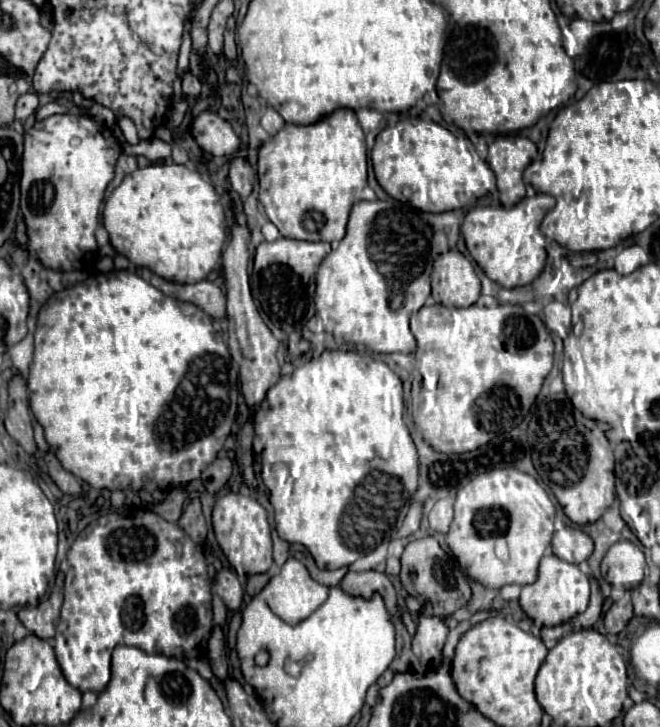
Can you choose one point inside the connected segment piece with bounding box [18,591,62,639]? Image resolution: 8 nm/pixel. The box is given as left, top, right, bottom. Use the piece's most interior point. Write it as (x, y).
(41, 620)

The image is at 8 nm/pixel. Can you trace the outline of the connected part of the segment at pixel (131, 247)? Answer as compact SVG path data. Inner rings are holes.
M192 161L183 165L156 163L126 175L124 181L106 199L102 217L104 227L110 235L110 243L118 253L126 255L134 265L148 267L156 275L174 283L202 281L220 259L228 229L220 195L216 193L208 177L200 173Z

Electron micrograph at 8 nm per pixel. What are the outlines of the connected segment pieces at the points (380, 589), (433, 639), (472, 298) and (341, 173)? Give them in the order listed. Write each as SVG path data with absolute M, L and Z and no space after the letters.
M350 571L340 587L354 595L354 597L364 597L364 599L370 599L374 593L380 593L384 603L386 603L386 609L392 617L392 623L394 623L394 629L396 629L396 639L412 639L404 627L404 623L400 621L400 615L398 615L398 609L396 609L396 591L390 583L390 579L384 575L384 573L378 573L378 571Z
M420 613L418 625L416 625L416 635L412 639L412 649L418 657L432 657L438 659L448 635L448 625L444 623L442 617L432 617Z
M448 251L434 261L432 297L446 307L470 307L480 297L480 279L460 251Z
M336 109L310 125L288 123L274 137L264 141L264 145L258 151L258 199L264 205L268 219L278 227L280 235L306 241L340 241L346 235L346 223L350 209L356 203L356 194L359 197L367 185L367 154L364 131L358 125L354 111L350 109Z

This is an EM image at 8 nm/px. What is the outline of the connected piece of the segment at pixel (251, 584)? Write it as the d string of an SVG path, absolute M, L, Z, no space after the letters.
M260 573L260 575L252 575L252 577L248 577L248 587L246 587L246 591L248 591L248 595L258 595L262 589L264 589L264 585L270 581L270 577L266 575L266 573Z

